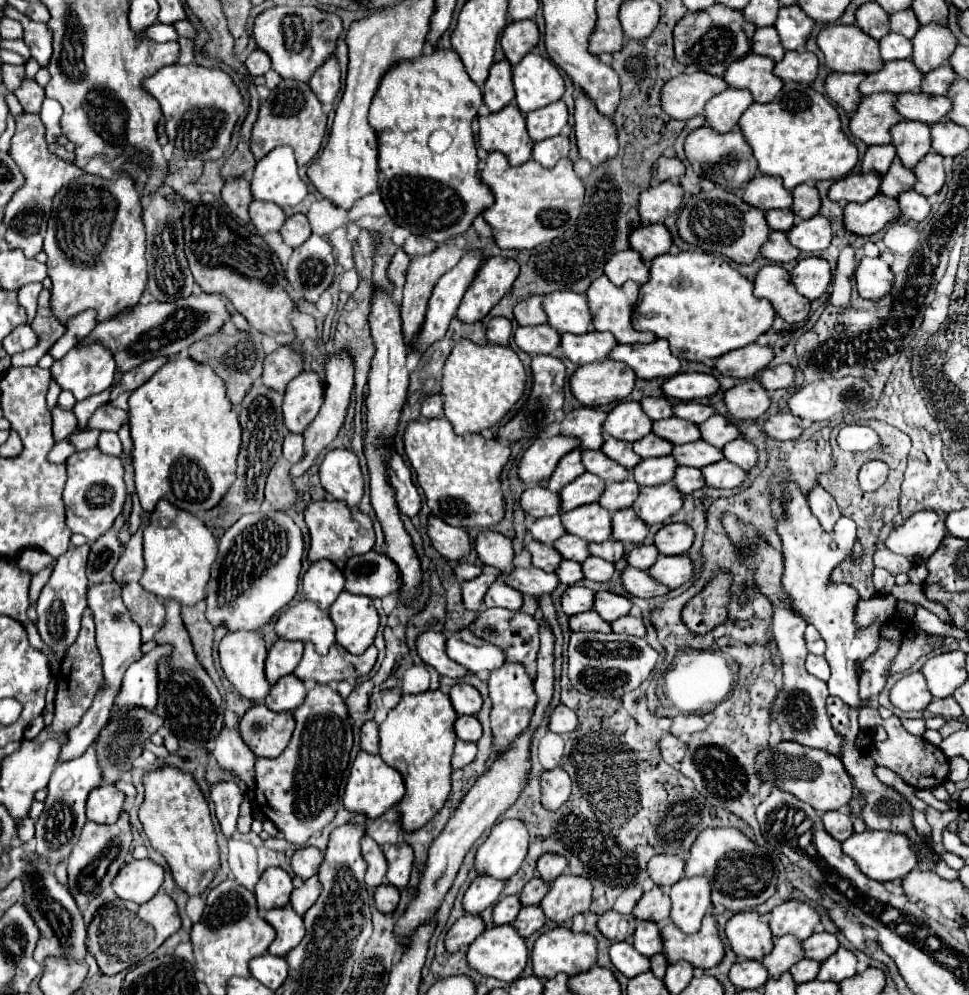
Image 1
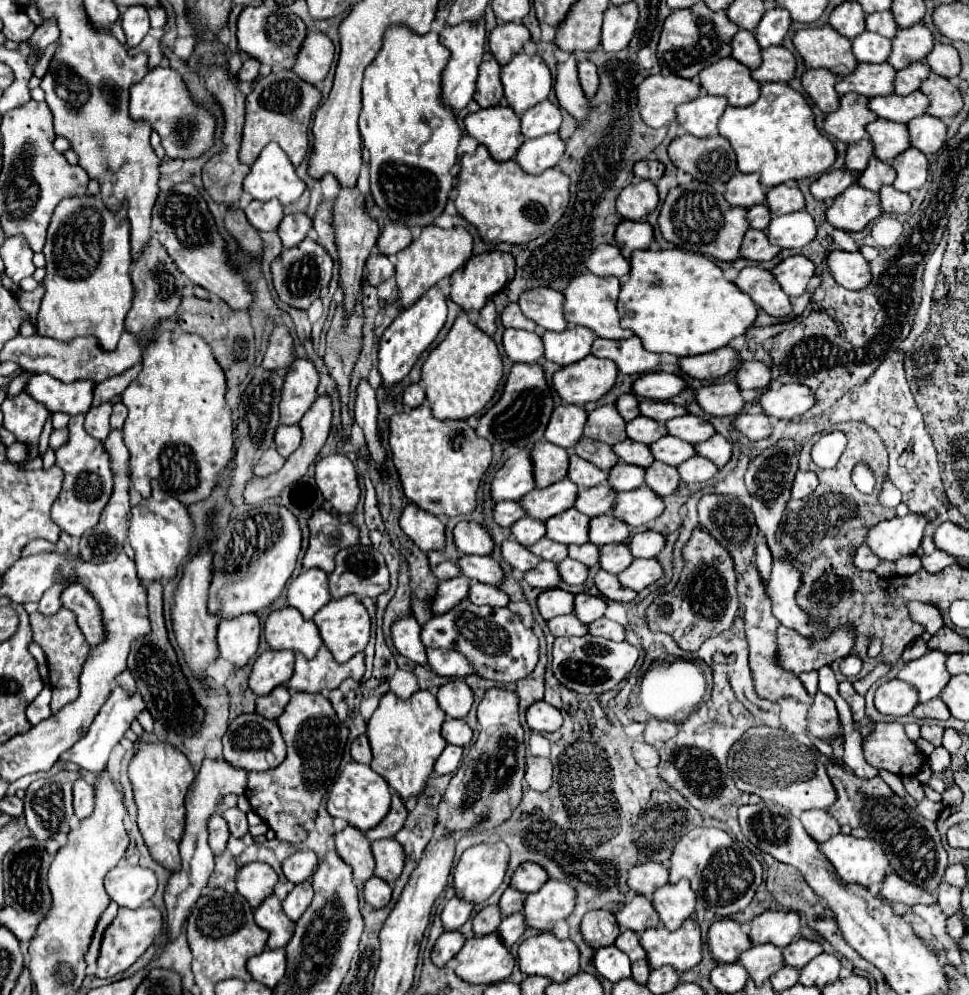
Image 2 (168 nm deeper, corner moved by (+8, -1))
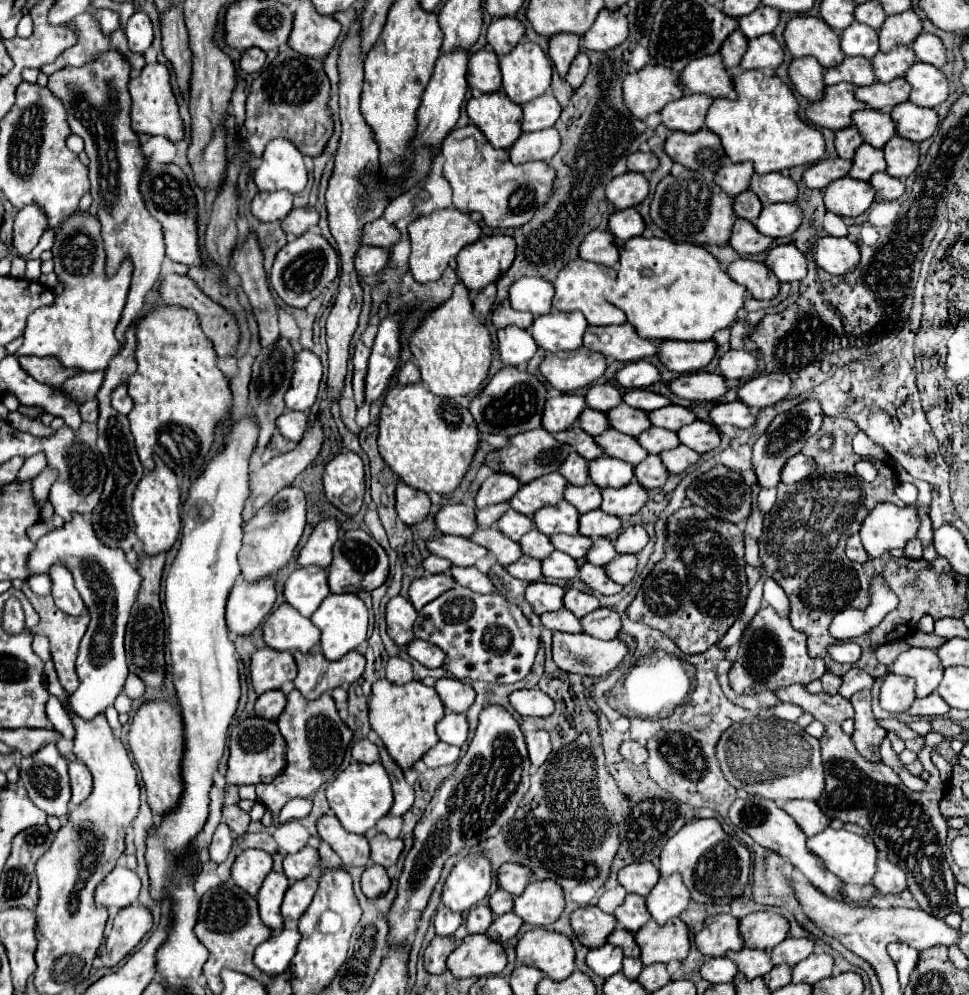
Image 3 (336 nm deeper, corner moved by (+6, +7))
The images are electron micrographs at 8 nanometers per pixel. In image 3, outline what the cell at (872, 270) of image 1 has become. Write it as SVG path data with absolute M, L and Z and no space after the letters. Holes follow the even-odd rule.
M820 237L814 243L814 261L832 275L844 275L856 269L860 251L848 237Z

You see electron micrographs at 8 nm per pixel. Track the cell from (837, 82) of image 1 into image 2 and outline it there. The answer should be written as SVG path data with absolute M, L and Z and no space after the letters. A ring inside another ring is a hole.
M808 69L802 75L802 85L806 93L810 95L812 103L816 103L824 113L832 113L834 109L838 109L840 95L834 89L836 79L838 77L826 69Z

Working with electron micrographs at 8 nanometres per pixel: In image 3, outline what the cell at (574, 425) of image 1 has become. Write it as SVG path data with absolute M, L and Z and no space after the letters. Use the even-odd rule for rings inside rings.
M558 395L546 401L544 413L542 413L542 427L550 433L566 431L580 415L580 411L586 407L584 397L580 395Z

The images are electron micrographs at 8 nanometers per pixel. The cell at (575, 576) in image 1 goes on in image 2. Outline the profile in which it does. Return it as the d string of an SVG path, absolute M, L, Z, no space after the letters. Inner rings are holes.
M542 561L538 567L534 567L530 573L524 575L524 581L528 585L540 587L540 589L558 587L558 583L562 581L558 577L558 563L554 563L554 561Z

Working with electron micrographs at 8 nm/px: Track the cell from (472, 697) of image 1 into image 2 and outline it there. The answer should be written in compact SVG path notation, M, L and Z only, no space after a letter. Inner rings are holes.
M450 681L438 691L438 703L452 719L464 719L472 707L472 701L472 689L464 681Z

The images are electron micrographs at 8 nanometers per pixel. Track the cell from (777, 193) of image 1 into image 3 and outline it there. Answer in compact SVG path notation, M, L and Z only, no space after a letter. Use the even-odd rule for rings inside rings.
M748 161L730 163L716 171L714 181L716 181L716 185L720 185L724 189L724 193L728 193L730 197L736 197L738 193L748 189L752 173L754 173L754 169L752 169L752 163L748 163Z

